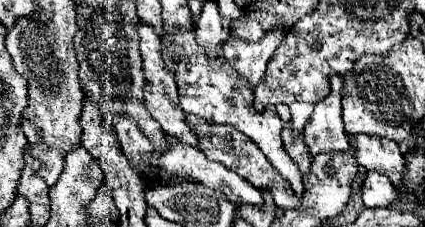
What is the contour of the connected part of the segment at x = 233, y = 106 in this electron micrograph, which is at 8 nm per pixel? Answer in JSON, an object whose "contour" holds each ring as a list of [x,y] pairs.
{"contour":[[[192,31],[162,35],[160,49],[162,49],[162,59],[164,59],[166,67],[174,73],[182,109],[186,113],[194,113],[194,115],[214,121],[214,123],[228,123],[228,125],[236,127],[240,133],[244,133],[246,137],[250,137],[262,149],[262,153],[268,157],[268,161],[274,165],[274,169],[278,169],[278,173],[282,173],[282,177],[286,177],[290,181],[290,185],[294,185],[294,191],[298,193],[298,197],[302,197],[302,191],[304,191],[302,173],[298,171],[298,167],[286,155],[286,151],[282,147],[280,115],[274,109],[256,113],[256,109],[252,107],[254,95],[252,95],[250,85],[246,85],[246,81],[242,81],[242,77],[226,63],[224,55],[218,53],[216,63],[208,61],[206,53],[198,47]]]}

